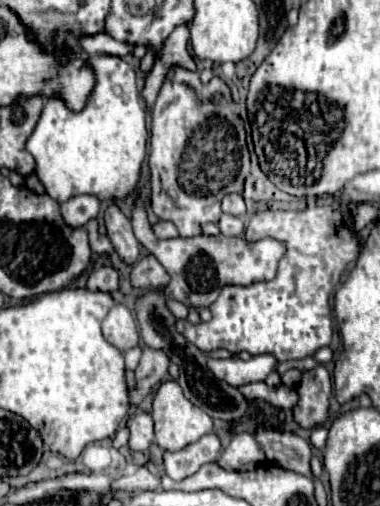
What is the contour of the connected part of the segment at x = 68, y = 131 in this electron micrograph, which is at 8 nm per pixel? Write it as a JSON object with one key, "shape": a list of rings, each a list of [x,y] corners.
{"shape":[[[118,56],[88,58],[96,84],[80,112],[74,112],[60,98],[44,104],[42,116],[26,140],[26,150],[34,156],[40,182],[46,194],[60,204],[78,194],[94,194],[100,200],[124,198],[140,180],[140,166],[146,156],[146,112],[140,106],[136,74]]]}

